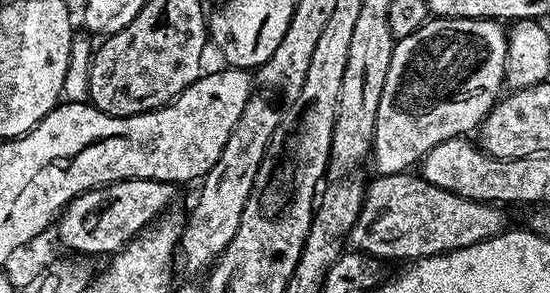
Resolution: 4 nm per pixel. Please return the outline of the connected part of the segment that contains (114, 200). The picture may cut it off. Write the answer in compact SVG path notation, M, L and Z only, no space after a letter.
M122 179L81 193L57 219L59 239L71 251L110 257L126 247L140 231L152 226L168 210L176 188L152 179Z

